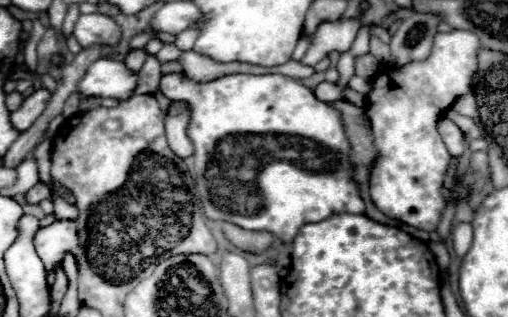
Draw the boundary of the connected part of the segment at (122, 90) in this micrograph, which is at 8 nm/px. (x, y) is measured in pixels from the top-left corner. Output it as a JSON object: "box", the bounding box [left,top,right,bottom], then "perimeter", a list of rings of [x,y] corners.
{"box":[77,58,139,100],"perimeter":[[[101,58],[93,62],[79,82],[77,90],[85,96],[105,96],[115,100],[129,100],[139,84],[139,74],[129,70],[119,60]]]}

